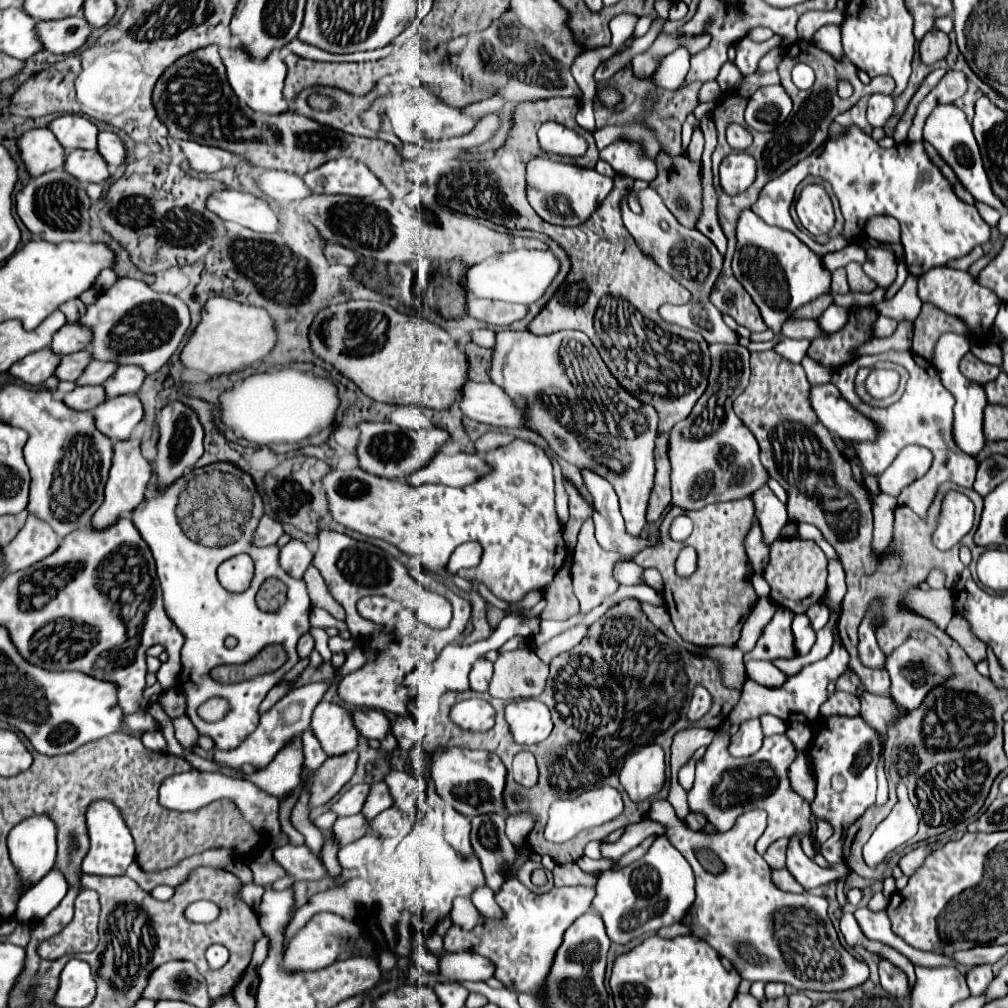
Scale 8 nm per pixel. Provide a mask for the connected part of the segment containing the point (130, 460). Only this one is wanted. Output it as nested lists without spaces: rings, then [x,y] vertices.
[[[133,439],[133,441],[119,441],[113,445],[115,453],[113,453],[113,465],[111,465],[111,471],[109,471],[109,481],[105,485],[105,501],[103,505],[95,511],[93,519],[91,519],[91,527],[95,531],[101,531],[101,529],[107,529],[111,527],[125,511],[131,513],[135,511],[141,503],[143,503],[143,497],[145,497],[145,489],[147,489],[147,483],[151,479],[151,465],[149,461],[141,455],[141,447],[139,447],[139,439]]]

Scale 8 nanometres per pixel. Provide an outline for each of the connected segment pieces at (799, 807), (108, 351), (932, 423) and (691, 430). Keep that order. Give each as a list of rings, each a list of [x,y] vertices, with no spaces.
[[[727,721],[715,731],[713,743],[707,747],[705,755],[697,761],[697,777],[693,789],[687,793],[691,813],[703,815],[709,823],[717,827],[717,831],[729,831],[735,825],[735,819],[749,809],[765,809],[767,811],[767,829],[759,837],[755,849],[757,853],[765,853],[765,849],[781,839],[803,835],[811,829],[811,809],[809,803],[795,793],[789,783],[787,769],[795,761],[797,751],[787,735],[771,735],[765,737],[763,747],[751,757],[729,757],[729,725]]]
[[[117,277],[113,287],[103,291],[95,303],[87,305],[87,311],[77,319],[77,325],[83,325],[93,333],[87,347],[91,359],[117,365],[139,365],[145,373],[155,373],[179,347],[189,321],[189,309],[179,297],[161,295],[137,279]]]
[[[889,351],[889,353],[879,355],[879,359],[893,361],[897,365],[903,365],[909,371],[907,389],[905,389],[903,397],[897,403],[893,403],[893,407],[887,407],[887,409],[869,407],[855,395],[855,389],[853,389],[855,375],[851,375],[851,363],[835,369],[831,375],[831,383],[839,389],[841,397],[847,403],[851,403],[861,415],[871,419],[879,431],[877,439],[873,439],[873,441],[849,441],[853,445],[861,465],[865,467],[865,471],[869,475],[881,475],[893,463],[893,459],[905,445],[921,445],[933,453],[931,469],[919,481],[915,481],[913,485],[907,485],[903,489],[903,497],[897,497],[899,505],[907,505],[923,517],[937,493],[937,487],[943,481],[953,481],[961,487],[973,487],[975,473],[977,473],[977,461],[975,461],[975,457],[963,453],[953,441],[953,403],[955,403],[955,399],[951,397],[951,393],[947,393],[947,389],[943,389],[935,367],[929,361],[925,361],[923,357],[915,355],[913,351],[901,351],[901,353]]]
[[[685,311],[685,321],[677,325],[699,331],[707,343],[715,343],[709,345],[713,363],[707,389],[695,403],[691,415],[673,427],[669,437],[669,461],[673,465],[671,507],[695,511],[711,503],[735,501],[755,493],[763,483],[767,483],[767,471],[759,461],[759,445],[753,439],[753,433],[743,425],[731,407],[733,399],[743,391],[743,375],[749,377],[749,351],[741,345],[723,345],[737,343],[739,335],[723,323],[719,311]]]

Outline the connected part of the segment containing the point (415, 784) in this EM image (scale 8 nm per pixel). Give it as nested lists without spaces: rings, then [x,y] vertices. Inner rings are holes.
[[[391,771],[387,773],[385,783],[389,787],[393,807],[397,807],[405,815],[413,815],[417,811],[417,801],[425,799],[427,783],[423,777],[415,777],[401,771]]]

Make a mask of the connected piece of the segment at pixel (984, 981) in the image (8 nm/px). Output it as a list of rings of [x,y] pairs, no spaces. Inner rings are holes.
[[[989,963],[987,965],[969,967],[965,979],[967,979],[967,985],[971,989],[971,995],[983,993],[983,989],[987,989],[987,985],[991,983],[991,977],[993,977],[993,973],[991,973],[991,965]]]

